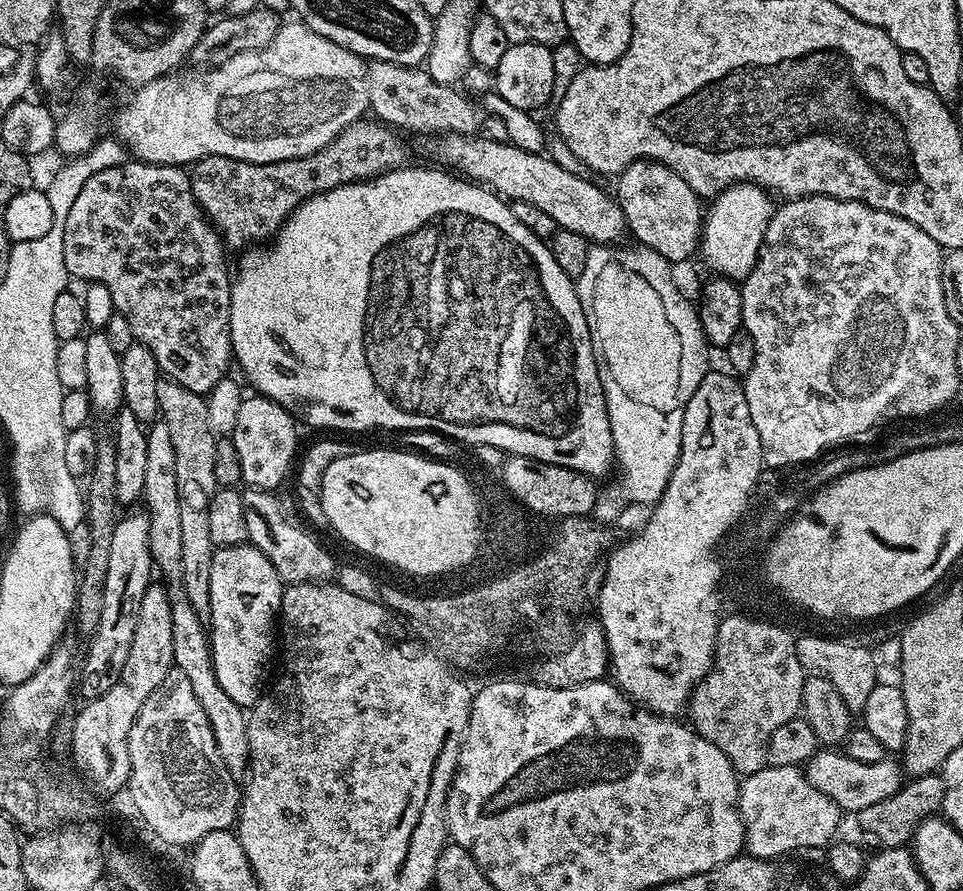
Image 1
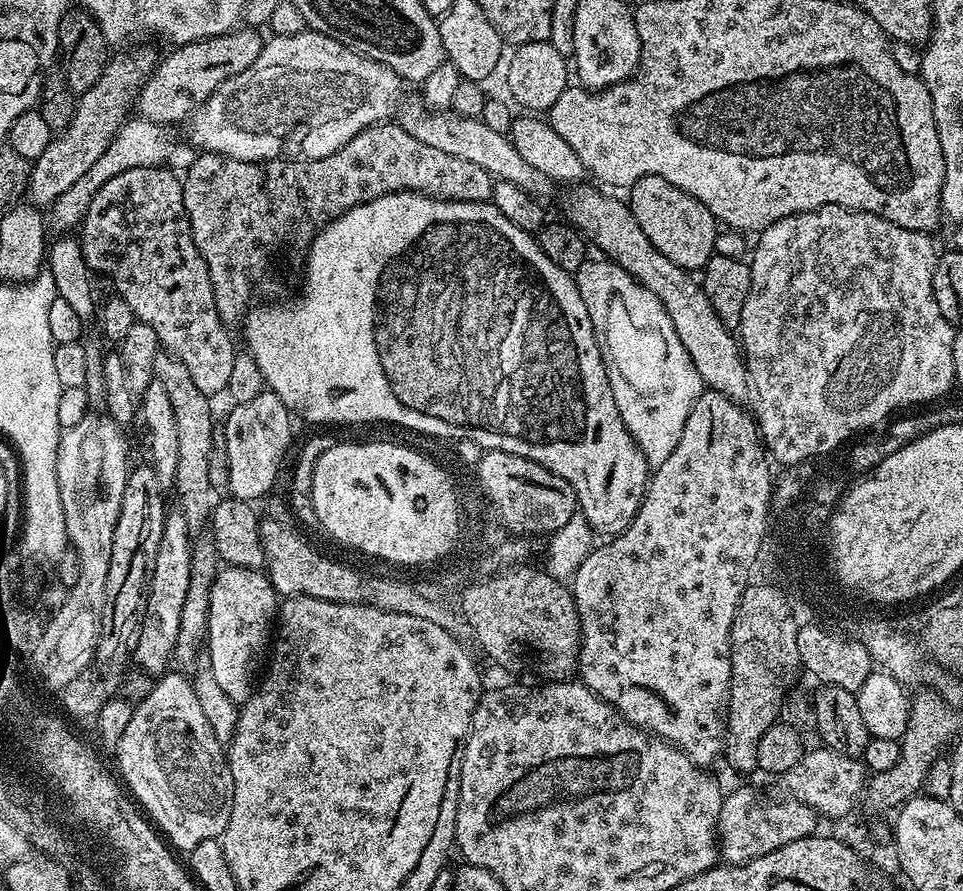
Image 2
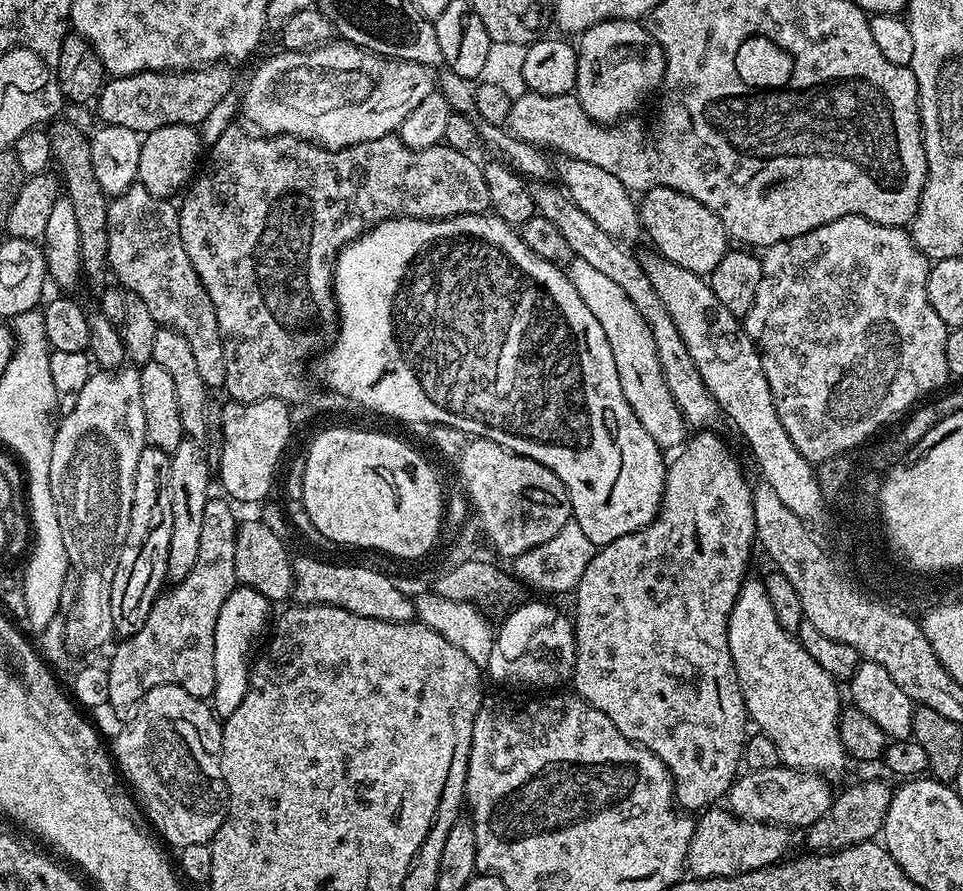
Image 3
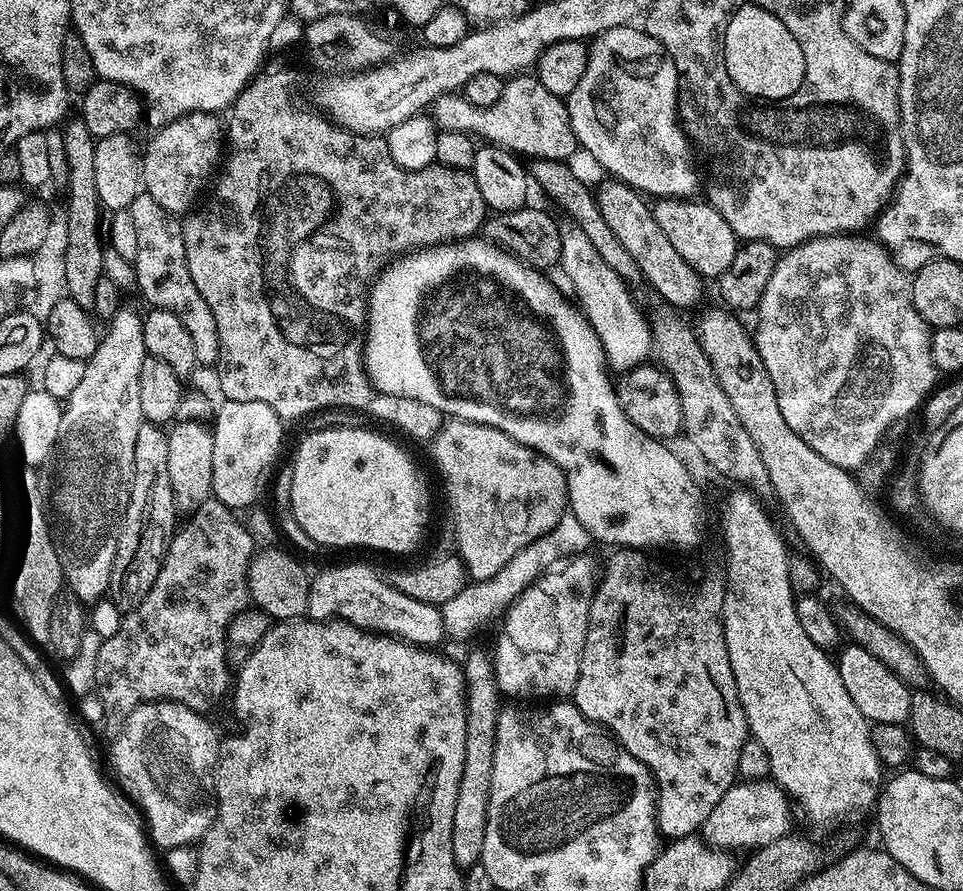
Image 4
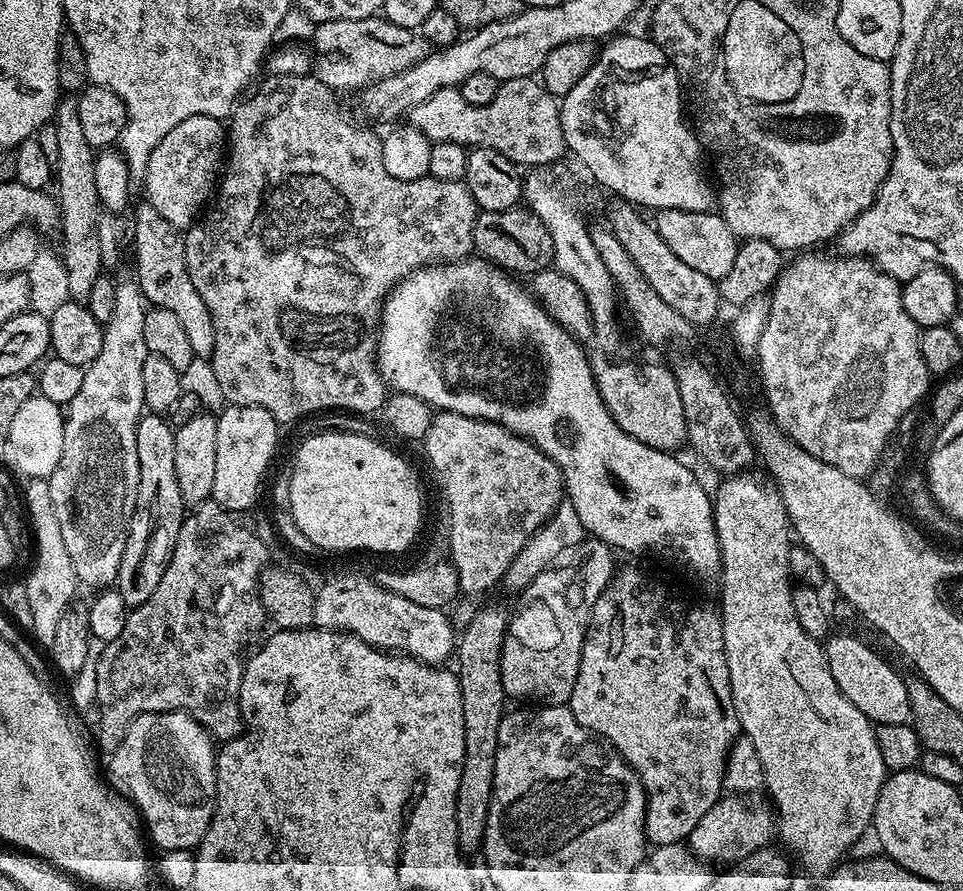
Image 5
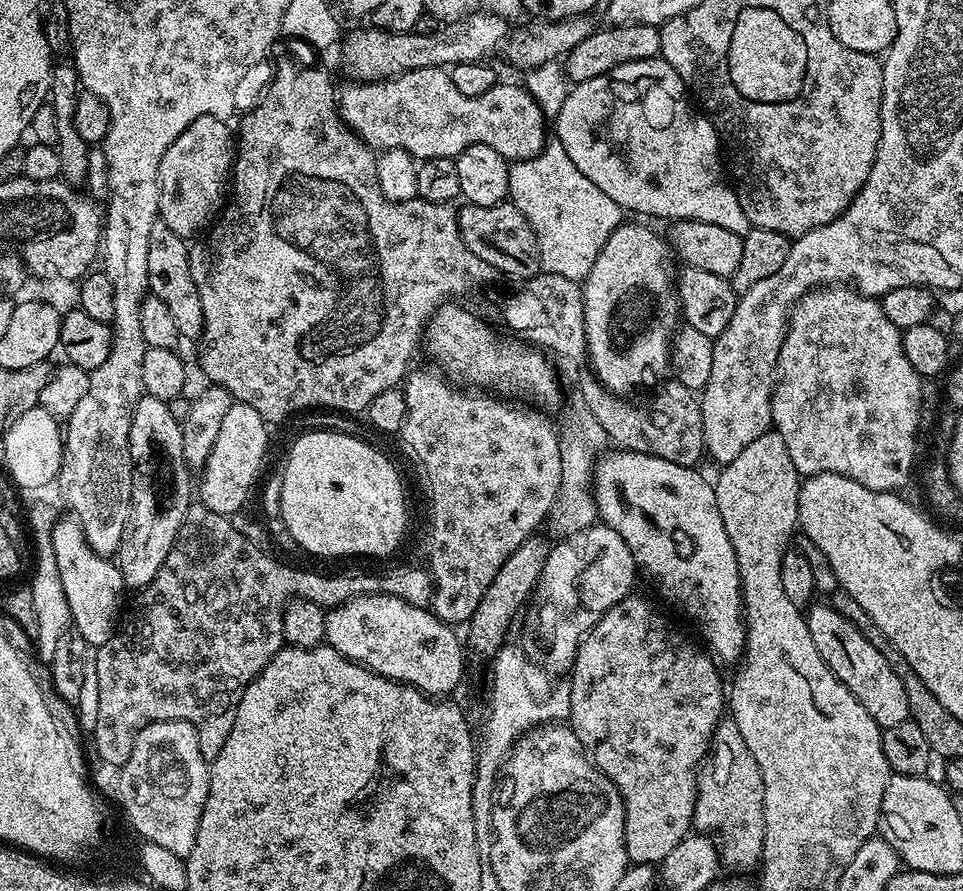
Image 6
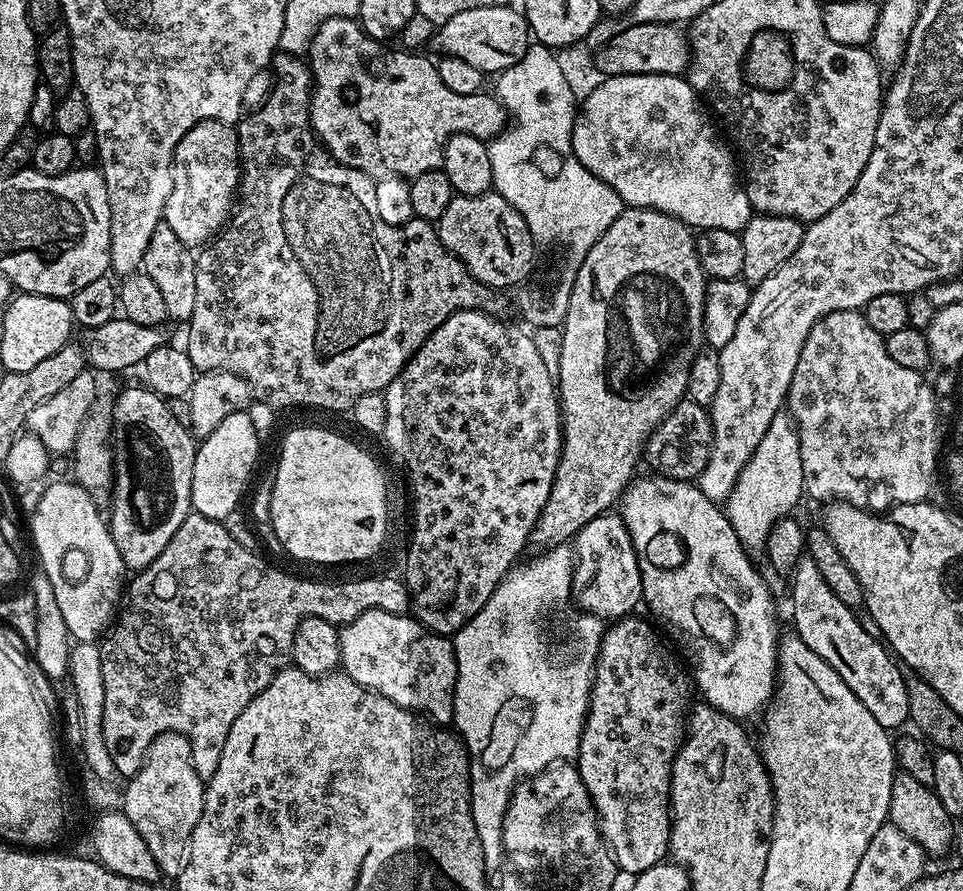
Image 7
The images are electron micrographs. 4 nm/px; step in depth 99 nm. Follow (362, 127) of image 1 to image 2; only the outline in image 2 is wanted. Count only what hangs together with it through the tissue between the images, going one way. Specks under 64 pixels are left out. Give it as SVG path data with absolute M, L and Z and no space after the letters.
M381 122L359 132L342 150L317 160L281 158L279 160L239 160L217 152L201 151L183 173L182 198L194 238L194 246L210 270L214 300L224 324L239 325L253 307L255 296L284 298L288 287L301 279L308 263L308 252L316 235L331 220L337 220L346 210L359 204L369 204L374 198L391 192L420 192L437 196L439 200L462 202L491 201L494 177L482 166L454 158L435 146L418 142L414 134L406 134L398 122Z

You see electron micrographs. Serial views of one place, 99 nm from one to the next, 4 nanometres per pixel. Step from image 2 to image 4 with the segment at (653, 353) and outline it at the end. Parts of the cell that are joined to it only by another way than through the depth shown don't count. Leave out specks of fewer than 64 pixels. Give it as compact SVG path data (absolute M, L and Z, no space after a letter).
M577 230L564 232L559 267L566 270L570 282L574 282L574 298L578 307L590 322L592 329L604 347L605 361L613 373L623 374L649 359L652 335L645 313L628 293L629 285L599 257L586 234Z

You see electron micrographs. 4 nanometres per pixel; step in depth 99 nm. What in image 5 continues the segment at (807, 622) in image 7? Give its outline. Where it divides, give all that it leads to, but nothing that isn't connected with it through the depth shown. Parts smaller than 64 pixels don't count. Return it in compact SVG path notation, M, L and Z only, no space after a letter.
M840 634L844 636L827 637L823 645L824 657L828 659L830 674L834 674L834 682L838 682L838 690L862 710L867 720L873 725L882 724L907 724L909 723L912 711L906 694L904 676L896 673L874 649L868 644L863 644L852 634Z

